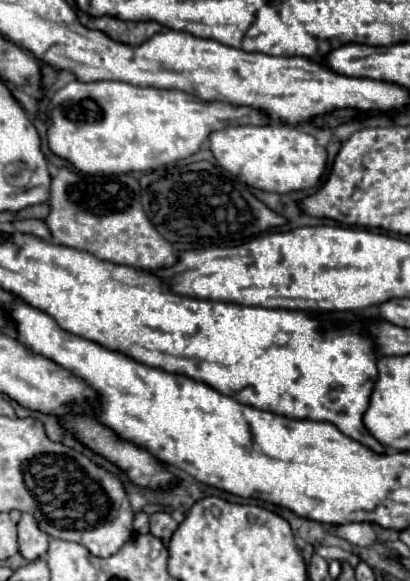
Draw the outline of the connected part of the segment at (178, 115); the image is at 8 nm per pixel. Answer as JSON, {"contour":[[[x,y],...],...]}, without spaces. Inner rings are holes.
{"contour":[[[70,81],[54,99],[54,119],[48,123],[50,149],[70,161],[82,173],[134,173],[150,171],[160,165],[182,161],[202,147],[208,135],[216,129],[232,125],[268,125],[272,119],[254,107],[238,107],[220,101],[202,101],[184,91],[168,91],[154,87],[136,87],[122,81]]]}

